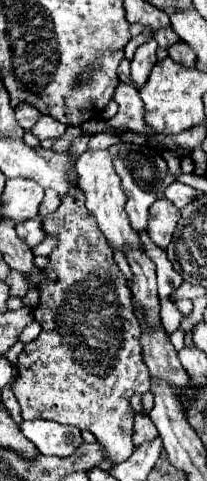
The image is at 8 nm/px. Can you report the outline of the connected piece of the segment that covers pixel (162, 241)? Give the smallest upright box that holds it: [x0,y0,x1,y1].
[147,198,181,250]

